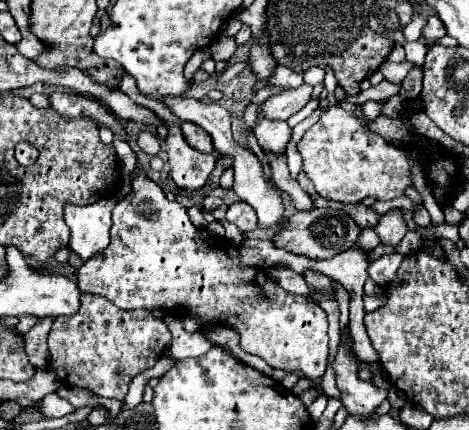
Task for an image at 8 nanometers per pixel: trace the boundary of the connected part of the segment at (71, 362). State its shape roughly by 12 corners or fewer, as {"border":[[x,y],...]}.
{"border":[[84,295],[56,317],[50,367],[66,387],[124,399],[172,333],[148,309]]}

